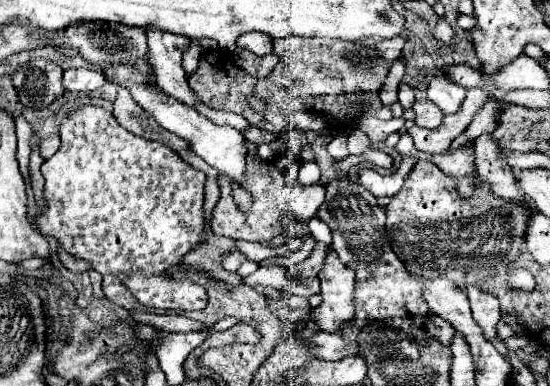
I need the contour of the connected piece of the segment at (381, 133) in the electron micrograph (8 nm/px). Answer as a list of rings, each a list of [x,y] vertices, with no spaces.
[[[362,115],[358,121],[358,129],[364,131],[370,141],[384,141],[390,133],[400,131],[402,125],[406,125],[404,117],[392,117],[388,121],[382,121],[372,115]]]

